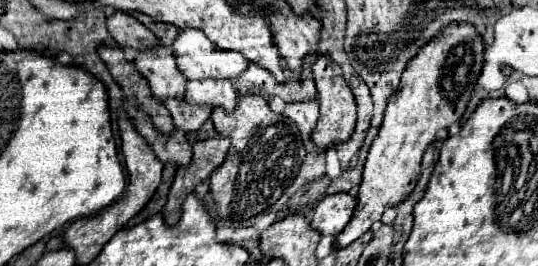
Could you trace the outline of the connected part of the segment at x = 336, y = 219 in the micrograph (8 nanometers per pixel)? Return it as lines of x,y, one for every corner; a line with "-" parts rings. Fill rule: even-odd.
334,193
324,197
312,215
312,229
316,229
320,235
336,237
352,219
356,209
356,197
350,193

